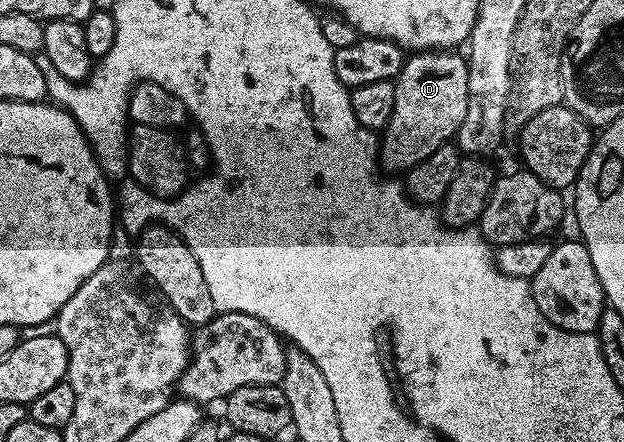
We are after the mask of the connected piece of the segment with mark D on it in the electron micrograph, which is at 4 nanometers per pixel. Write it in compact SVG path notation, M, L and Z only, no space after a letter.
M435 49L433 51L419 51L411 54L405 60L397 79L393 80L396 101L392 105L392 117L388 117L388 125L380 133L378 157L387 172L405 173L410 171L424 157L429 157L440 145L451 142L457 136L460 125L464 125L464 116L468 114L468 69L469 62L462 59L450 49Z

